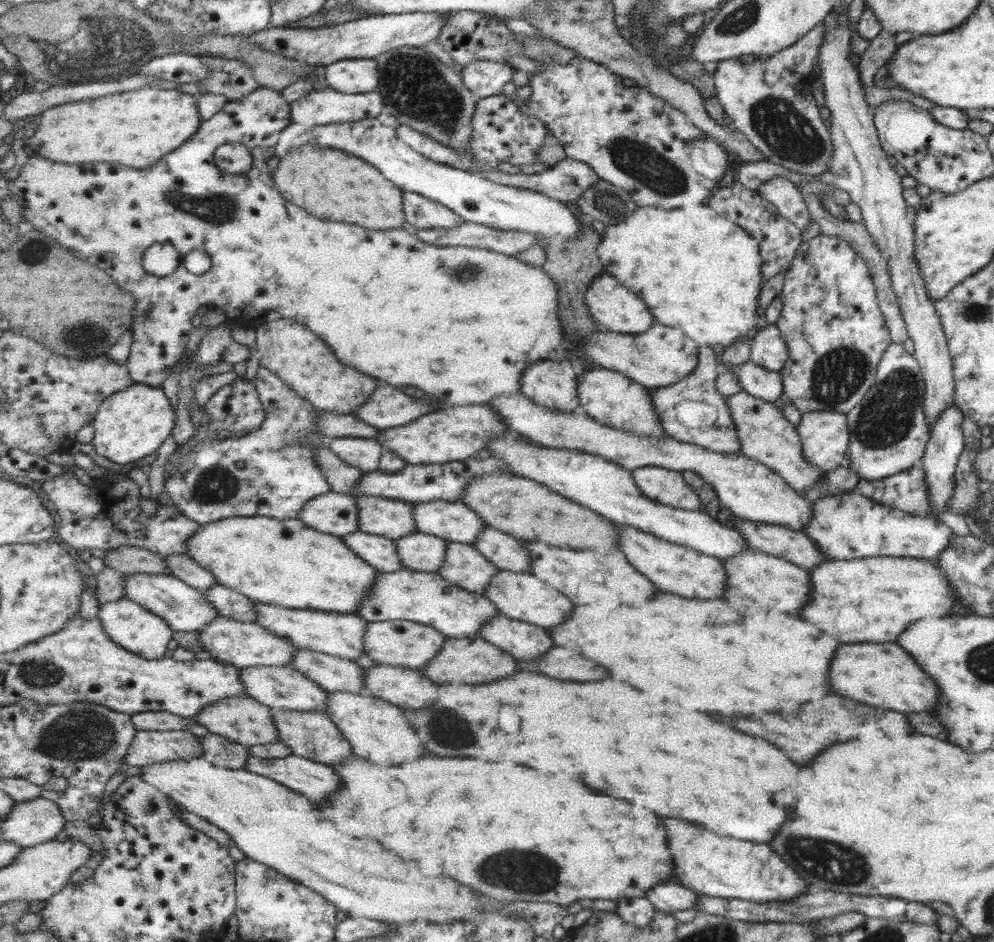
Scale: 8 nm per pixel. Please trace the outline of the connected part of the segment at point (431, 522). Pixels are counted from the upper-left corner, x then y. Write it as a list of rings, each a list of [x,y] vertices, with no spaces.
[[[456,501],[417,503],[417,530],[445,540],[475,544],[488,523],[467,504]]]

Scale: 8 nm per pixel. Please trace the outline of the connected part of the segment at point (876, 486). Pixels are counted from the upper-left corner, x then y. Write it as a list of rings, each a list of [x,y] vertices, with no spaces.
[[[918,464],[881,479],[860,479],[854,491],[875,503],[901,512],[930,517],[930,499],[925,471]]]

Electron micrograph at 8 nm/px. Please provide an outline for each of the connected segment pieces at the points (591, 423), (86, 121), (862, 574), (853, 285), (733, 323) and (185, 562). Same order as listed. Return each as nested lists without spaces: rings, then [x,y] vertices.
[[[522,392],[519,394],[501,394],[495,397],[491,402],[487,402],[497,413],[501,413],[503,421],[509,425],[511,433],[528,437],[531,441],[545,447],[553,447],[567,450],[583,451],[589,454],[596,454],[605,457],[611,462],[623,465],[629,470],[634,471],[648,466],[665,467],[669,470],[693,470],[699,477],[714,489],[717,499],[722,506],[725,506],[735,518],[744,519],[757,524],[769,524],[783,526],[787,529],[801,531],[810,519],[813,519],[814,504],[805,498],[802,498],[798,492],[793,491],[787,484],[775,474],[769,467],[763,466],[756,459],[747,458],[741,453],[721,454],[717,451],[707,450],[702,446],[693,443],[681,442],[671,436],[667,438],[647,438],[641,434],[625,430],[617,430],[616,427],[607,426],[605,423],[597,422],[591,416],[583,411],[578,412],[557,412],[549,410],[545,406],[537,406],[533,399],[525,396]]]
[[[139,88],[105,98],[67,102],[43,112],[35,132],[25,143],[41,157],[65,164],[117,162],[143,169],[185,145],[201,128],[199,98],[176,89]]]
[[[871,557],[871,558],[856,558],[853,560],[827,560],[821,562],[819,566],[813,566],[809,573],[809,585],[811,585],[811,594],[809,594],[809,600],[805,602],[805,606],[801,608],[799,617],[811,624],[815,624],[819,630],[831,634],[831,636],[837,636],[841,642],[893,642],[901,630],[907,630],[913,622],[918,622],[921,618],[944,618],[958,612],[957,595],[953,593],[949,581],[945,579],[945,575],[941,573],[939,565],[933,561],[933,559],[918,559],[911,557]]]
[[[823,234],[813,236],[805,242],[801,242],[797,247],[795,256],[793,256],[791,264],[785,271],[785,281],[781,286],[780,297],[781,310],[779,310],[778,319],[774,322],[774,325],[779,329],[779,333],[781,333],[783,337],[783,342],[787,345],[787,360],[783,362],[783,366],[781,366],[781,370],[779,370],[779,373],[781,373],[781,384],[783,385],[781,393],[783,393],[783,396],[787,396],[787,400],[789,400],[788,403],[791,404],[791,406],[795,406],[801,413],[833,411],[845,415],[861,400],[869,386],[873,385],[875,368],[877,368],[881,355],[885,352],[887,346],[892,343],[889,338],[887,325],[885,325],[885,319],[883,319],[883,315],[881,315],[881,311],[879,311],[879,307],[877,307],[875,287],[868,273],[868,268],[865,266],[865,262],[863,262],[861,257],[857,256],[857,254],[849,248],[849,244],[841,240],[841,238]]]
[[[706,204],[677,209],[639,207],[625,222],[607,225],[602,236],[597,254],[605,263],[606,272],[645,299],[656,322],[681,327],[698,347],[709,346],[718,351],[741,340],[751,345],[753,336],[766,325],[763,314],[757,313],[757,298],[764,282],[759,271],[761,255],[757,239],[712,207]]]
[[[190,554],[172,555],[167,558],[167,565],[171,569],[169,574],[188,582],[200,591],[219,585],[215,574],[210,569],[201,566],[201,563],[194,560]]]

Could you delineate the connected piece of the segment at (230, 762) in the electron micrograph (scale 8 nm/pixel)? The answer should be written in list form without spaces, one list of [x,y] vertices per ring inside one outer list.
[[[213,733],[203,736],[203,746],[206,752],[204,757],[215,766],[247,770],[251,756],[249,746]]]

